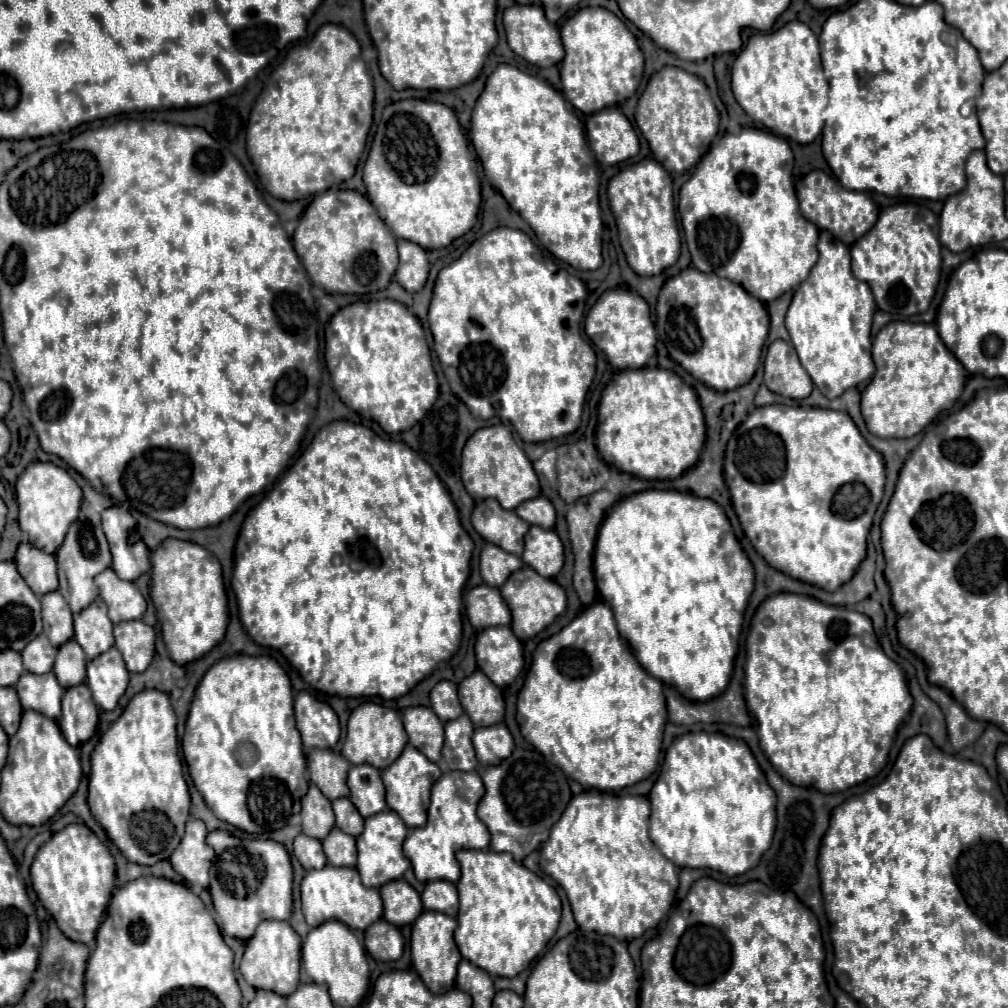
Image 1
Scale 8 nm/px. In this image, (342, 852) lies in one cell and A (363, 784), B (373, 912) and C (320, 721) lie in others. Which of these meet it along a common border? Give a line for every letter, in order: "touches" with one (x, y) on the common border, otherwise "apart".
A: apart
B: touches (340, 865)
C: apart

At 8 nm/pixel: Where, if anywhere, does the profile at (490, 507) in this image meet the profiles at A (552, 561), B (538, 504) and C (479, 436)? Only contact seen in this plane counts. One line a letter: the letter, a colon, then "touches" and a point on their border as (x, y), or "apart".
A: touches (522, 540)
B: touches (520, 517)
C: touches (497, 501)

